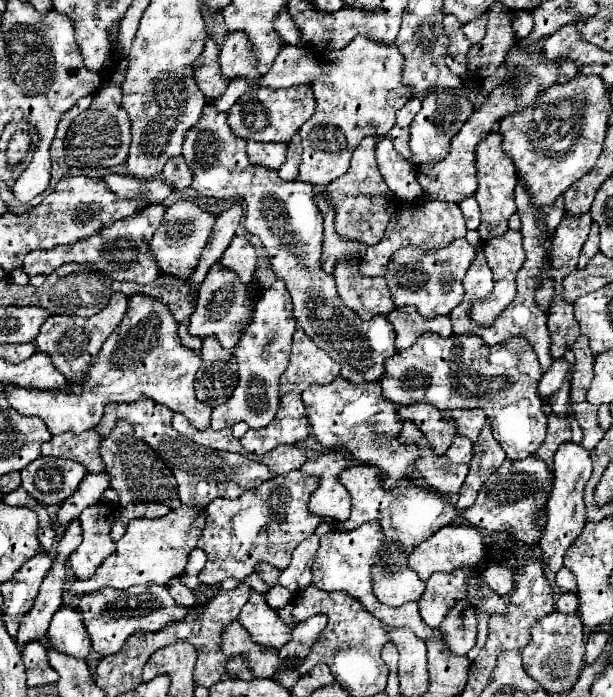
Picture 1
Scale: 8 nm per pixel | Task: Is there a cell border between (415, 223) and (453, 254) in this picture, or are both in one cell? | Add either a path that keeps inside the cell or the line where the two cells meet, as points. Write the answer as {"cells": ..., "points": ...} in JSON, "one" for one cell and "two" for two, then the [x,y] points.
{"cells":"two","points":[[402,248],[417,247],[420,248],[420,251],[425,252],[439,251],[446,248],[450,243],[454,243],[455,240],[465,237]]}

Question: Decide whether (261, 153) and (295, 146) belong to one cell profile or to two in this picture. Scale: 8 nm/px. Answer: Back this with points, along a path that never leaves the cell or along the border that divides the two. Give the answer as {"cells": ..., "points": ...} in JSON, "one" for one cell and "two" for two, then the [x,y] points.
{"cells":"two","points":[[277,172],[279,171],[279,168],[283,165],[283,162],[285,161],[287,155],[287,145]]}

